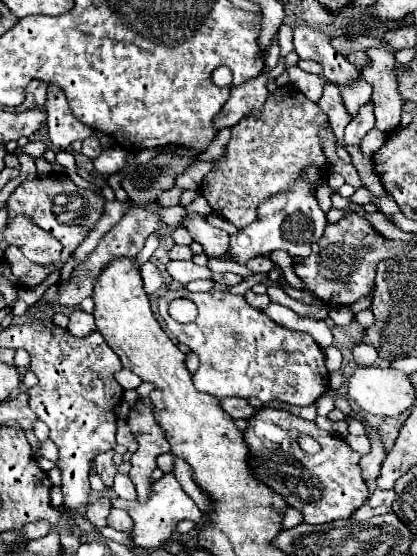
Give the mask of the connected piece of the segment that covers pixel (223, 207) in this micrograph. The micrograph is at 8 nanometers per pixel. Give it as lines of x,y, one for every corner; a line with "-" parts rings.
290,82
286,86
280,86
274,94
268,94
268,102
264,102
264,110
260,110
260,114
248,114
248,118
242,118
236,126
232,126
232,138
228,142
228,156
220,160
216,168
204,176
200,194
208,200
208,204
218,216
232,222
236,228
246,228
256,218
258,204
286,190
292,184
292,180
298,178
302,168
306,166
326,168
326,158
324,158
320,138
318,138
318,128
322,124
328,124
328,118
320,110
318,104
310,102

